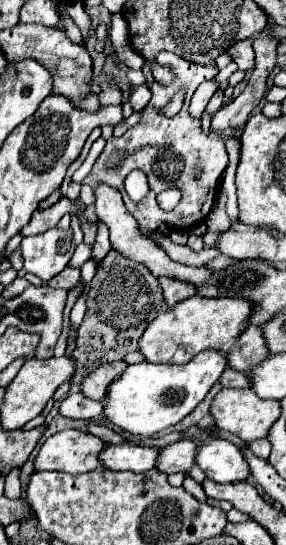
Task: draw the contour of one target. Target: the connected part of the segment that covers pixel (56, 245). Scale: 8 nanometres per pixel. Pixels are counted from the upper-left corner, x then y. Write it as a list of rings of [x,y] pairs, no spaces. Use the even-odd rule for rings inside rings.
[[[53,227],[45,233],[23,237],[19,249],[25,261],[25,271],[37,275],[47,283],[67,267],[75,251],[75,243],[71,239],[71,229],[61,231]]]

